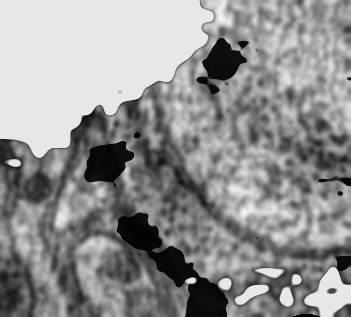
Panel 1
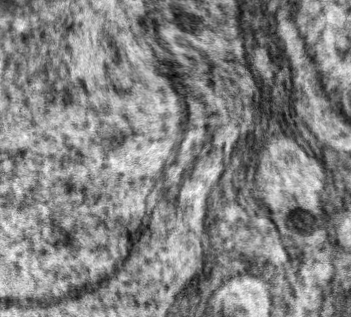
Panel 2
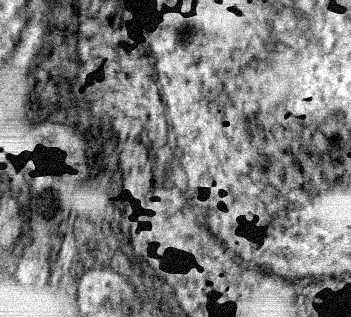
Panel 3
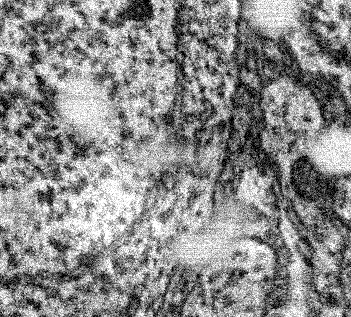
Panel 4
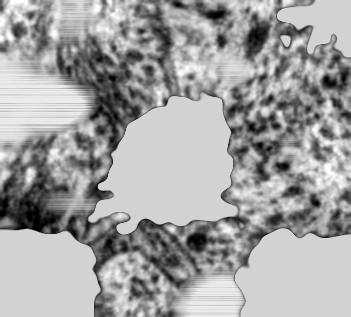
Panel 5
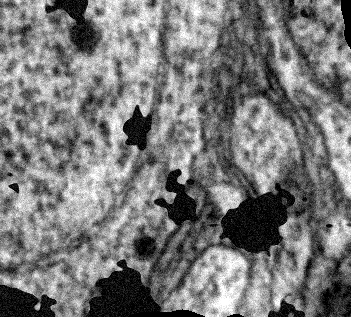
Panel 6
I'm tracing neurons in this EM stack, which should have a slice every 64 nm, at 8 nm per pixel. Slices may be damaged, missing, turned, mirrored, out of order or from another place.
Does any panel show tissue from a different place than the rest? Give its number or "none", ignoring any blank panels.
none

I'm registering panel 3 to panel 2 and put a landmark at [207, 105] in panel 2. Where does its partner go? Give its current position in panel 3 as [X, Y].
[143, 96]

